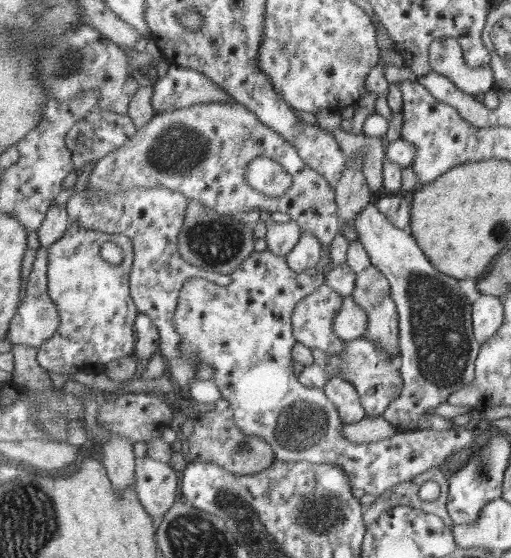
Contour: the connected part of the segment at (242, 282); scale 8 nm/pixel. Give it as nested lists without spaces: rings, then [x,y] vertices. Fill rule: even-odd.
[[[267,248],[264,251],[251,251],[247,254],[247,258],[235,269],[232,278],[234,281],[229,286],[219,286],[216,282],[211,282],[208,279],[193,278],[189,279],[186,282],[186,285],[182,288],[182,292],[180,293],[180,303],[178,304],[178,310],[175,315],[175,321],[178,327],[177,331],[182,335],[182,354],[184,354],[186,358],[192,358],[192,360],[198,358],[203,366],[210,366],[214,370],[212,378],[221,389],[223,398],[227,399],[233,407],[235,423],[240,427],[241,432],[245,435],[259,437],[271,444],[276,459],[284,462],[308,461],[316,464],[331,463],[337,465],[346,472],[354,491],[365,492],[379,498],[379,496],[385,493],[386,490],[394,489],[395,486],[402,485],[403,482],[409,482],[413,480],[413,478],[419,477],[419,474],[426,473],[427,470],[439,468],[439,466],[441,466],[451,454],[462,451],[464,448],[473,451],[474,446],[476,446],[475,436],[473,436],[471,431],[459,427],[443,429],[431,426],[415,430],[412,433],[397,434],[397,436],[393,436],[393,438],[379,440],[379,442],[371,442],[371,444],[349,442],[349,440],[343,438],[344,420],[340,417],[338,406],[327,396],[327,394],[325,394],[325,392],[323,392],[323,389],[307,388],[307,386],[300,381],[299,376],[295,374],[295,366],[293,366],[294,355],[292,354],[292,350],[298,342],[298,339],[296,339],[294,335],[294,322],[292,321],[294,308],[299,301],[302,301],[306,296],[313,294],[315,290],[321,288],[323,284],[326,283],[326,274],[323,271],[320,271],[318,267],[307,269],[302,273],[295,272],[287,264],[285,257],[273,254],[273,252]]]

